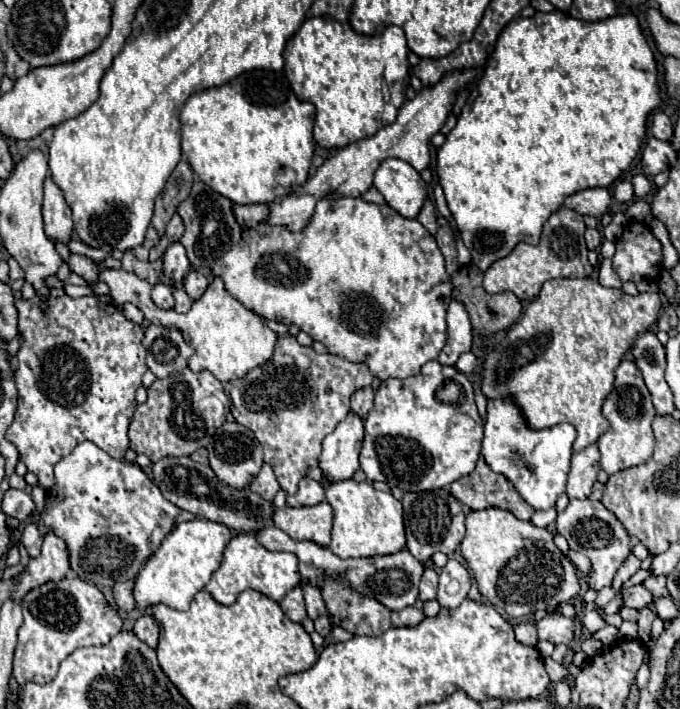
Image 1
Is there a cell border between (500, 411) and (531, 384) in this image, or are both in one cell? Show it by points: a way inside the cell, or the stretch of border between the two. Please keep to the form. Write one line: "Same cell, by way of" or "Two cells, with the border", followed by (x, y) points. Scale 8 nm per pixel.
Two cells, with the border (488, 401), (490, 399), (502, 399), (516, 403), (523, 418), (525, 418), (525, 422), (527, 422), (527, 426), (533, 430), (540, 430)

